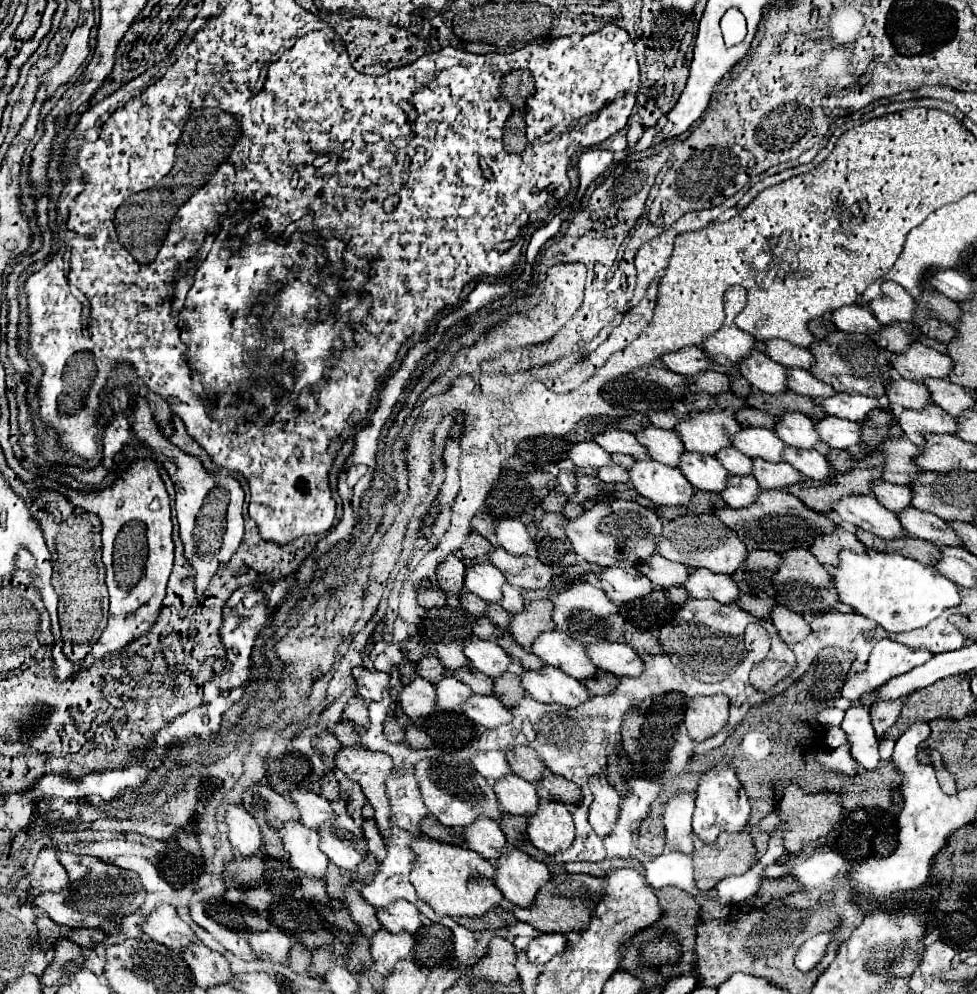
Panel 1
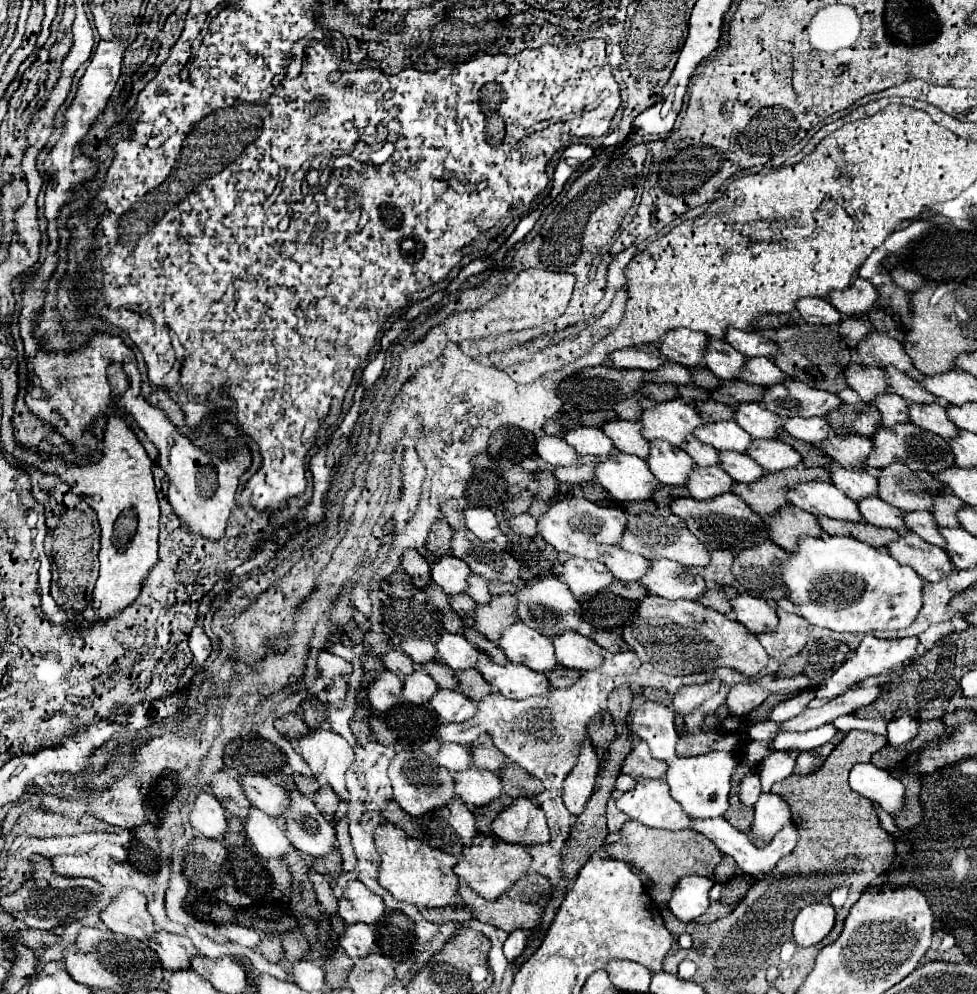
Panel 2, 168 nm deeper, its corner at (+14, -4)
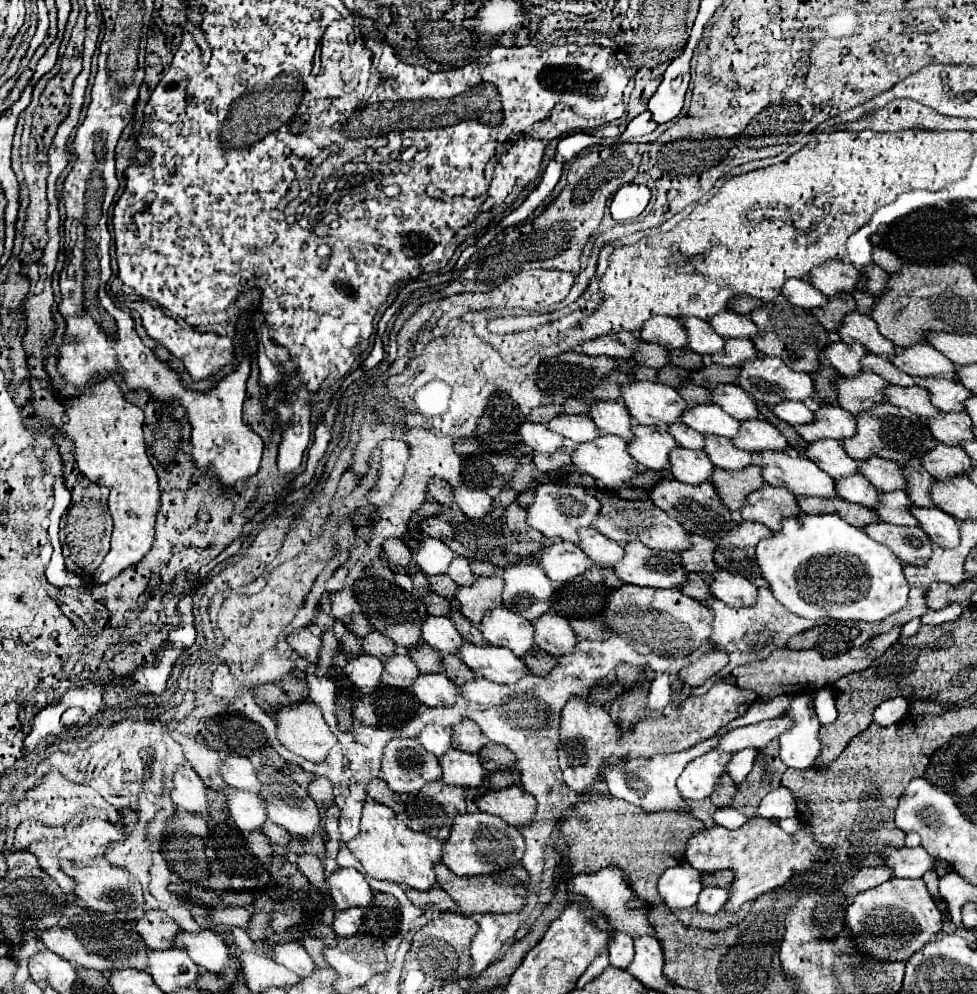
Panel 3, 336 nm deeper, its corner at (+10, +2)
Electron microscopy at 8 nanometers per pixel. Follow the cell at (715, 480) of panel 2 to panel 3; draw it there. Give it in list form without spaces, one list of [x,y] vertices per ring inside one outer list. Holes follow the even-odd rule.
[[[681,446],[669,452],[669,464],[671,464],[669,470],[675,480],[693,486],[709,480],[709,474],[715,470],[715,466],[709,462],[703,450],[687,450]]]

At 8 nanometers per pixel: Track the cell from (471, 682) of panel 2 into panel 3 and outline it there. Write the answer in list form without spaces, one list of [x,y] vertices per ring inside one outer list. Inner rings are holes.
[[[441,654],[441,664],[443,664],[443,670],[445,670],[445,676],[453,684],[463,686],[465,682],[473,680],[473,672],[455,654]]]

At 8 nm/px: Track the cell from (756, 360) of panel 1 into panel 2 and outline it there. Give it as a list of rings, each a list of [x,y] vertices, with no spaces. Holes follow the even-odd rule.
[[[711,340],[709,348],[705,352],[705,364],[711,368],[715,376],[721,376],[721,380],[739,380],[741,372],[745,370],[745,356],[737,352],[727,342]]]

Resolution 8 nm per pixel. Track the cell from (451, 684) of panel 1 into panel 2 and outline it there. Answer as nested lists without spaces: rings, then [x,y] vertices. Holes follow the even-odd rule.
[[[413,672],[405,678],[403,696],[413,704],[429,704],[429,700],[435,696],[437,690],[439,690],[439,686],[429,674]]]

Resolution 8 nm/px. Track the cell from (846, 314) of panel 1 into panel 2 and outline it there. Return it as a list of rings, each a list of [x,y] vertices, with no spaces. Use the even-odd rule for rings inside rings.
[[[803,298],[801,302],[797,302],[797,310],[811,324],[835,326],[843,320],[841,312],[831,302],[823,300],[823,298]]]

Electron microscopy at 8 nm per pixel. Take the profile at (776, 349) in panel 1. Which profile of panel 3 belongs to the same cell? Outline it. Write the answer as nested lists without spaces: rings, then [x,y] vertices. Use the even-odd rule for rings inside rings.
[[[723,310],[709,320],[709,326],[721,338],[753,338],[757,334],[757,326],[753,326],[747,314],[735,314],[733,310]]]

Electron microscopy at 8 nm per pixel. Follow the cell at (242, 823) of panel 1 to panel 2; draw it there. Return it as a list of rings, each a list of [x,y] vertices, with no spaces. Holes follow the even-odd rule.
[[[201,792],[195,800],[195,810],[189,814],[189,820],[191,820],[191,826],[203,836],[213,840],[225,838],[227,816],[221,802],[215,796]]]

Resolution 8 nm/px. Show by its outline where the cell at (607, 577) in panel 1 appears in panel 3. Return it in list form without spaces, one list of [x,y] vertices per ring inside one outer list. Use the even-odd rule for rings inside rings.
[[[557,542],[541,550],[539,564],[547,578],[561,586],[569,578],[575,578],[577,574],[589,570],[593,566],[593,560],[585,558],[585,554],[581,554],[581,550],[573,542]]]

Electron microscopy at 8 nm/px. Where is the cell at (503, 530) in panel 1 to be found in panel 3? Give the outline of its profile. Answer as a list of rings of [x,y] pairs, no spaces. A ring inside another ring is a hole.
[[[459,486],[453,490],[453,498],[459,504],[459,508],[469,516],[469,518],[481,518],[489,512],[493,500],[491,496],[481,490],[481,488],[467,488]]]

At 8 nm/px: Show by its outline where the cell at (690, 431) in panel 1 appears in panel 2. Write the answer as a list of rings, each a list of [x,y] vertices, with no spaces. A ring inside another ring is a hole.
[[[669,400],[655,404],[641,416],[643,436],[651,440],[665,440],[675,448],[681,448],[693,438],[693,430],[703,426],[695,404],[685,404],[679,400]]]

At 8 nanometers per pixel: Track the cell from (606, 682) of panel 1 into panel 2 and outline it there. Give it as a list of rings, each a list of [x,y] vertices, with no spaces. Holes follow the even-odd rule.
[[[557,664],[553,672],[549,672],[549,678],[551,678],[551,686],[553,688],[569,688],[573,682],[579,680],[579,676],[581,676],[581,672],[571,670],[571,668],[565,668],[561,664]]]

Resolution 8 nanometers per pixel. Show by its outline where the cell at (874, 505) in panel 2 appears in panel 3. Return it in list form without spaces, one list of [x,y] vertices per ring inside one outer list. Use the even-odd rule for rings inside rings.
[[[861,472],[835,480],[835,490],[839,498],[867,508],[871,508],[873,502],[877,502],[877,492],[879,492]]]

